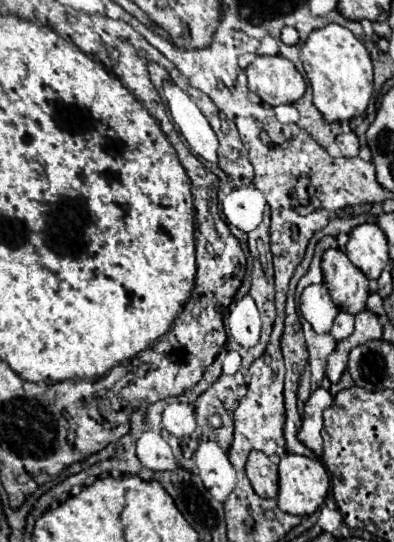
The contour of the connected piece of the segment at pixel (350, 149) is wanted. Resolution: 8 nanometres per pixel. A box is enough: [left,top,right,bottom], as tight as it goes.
[336,132,358,158]

